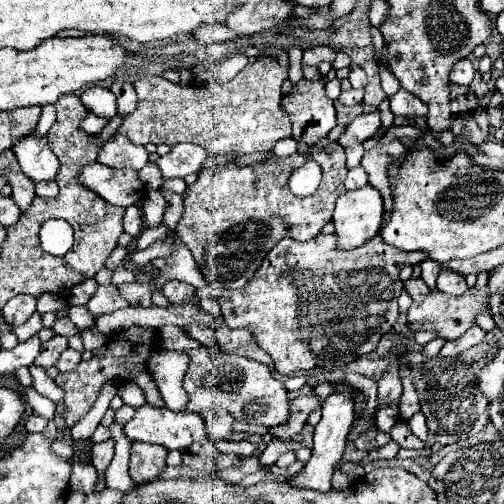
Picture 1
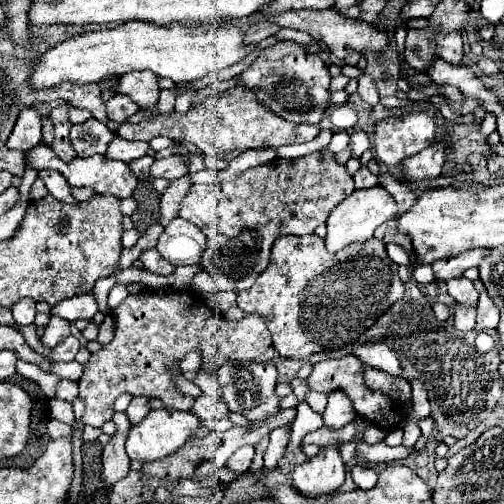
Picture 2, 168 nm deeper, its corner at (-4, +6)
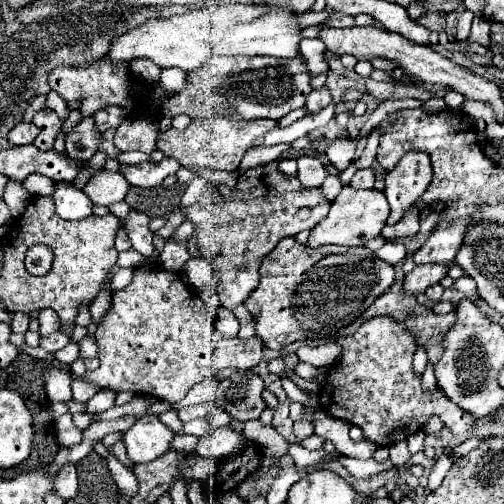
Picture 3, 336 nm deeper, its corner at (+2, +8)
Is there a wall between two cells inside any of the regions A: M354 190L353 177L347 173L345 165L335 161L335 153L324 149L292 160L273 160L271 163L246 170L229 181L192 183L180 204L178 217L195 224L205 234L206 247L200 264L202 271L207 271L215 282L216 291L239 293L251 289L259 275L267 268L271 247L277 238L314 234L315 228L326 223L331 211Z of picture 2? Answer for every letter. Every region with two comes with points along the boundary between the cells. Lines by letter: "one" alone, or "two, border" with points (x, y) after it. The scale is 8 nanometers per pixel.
A: one

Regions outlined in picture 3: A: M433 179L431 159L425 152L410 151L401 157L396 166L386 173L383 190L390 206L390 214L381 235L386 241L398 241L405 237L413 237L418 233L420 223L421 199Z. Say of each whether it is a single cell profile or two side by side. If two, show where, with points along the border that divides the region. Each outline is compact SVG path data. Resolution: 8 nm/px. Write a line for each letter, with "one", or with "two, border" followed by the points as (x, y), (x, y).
A: two, border (418, 205), (412, 204), (397, 221), (386, 225)

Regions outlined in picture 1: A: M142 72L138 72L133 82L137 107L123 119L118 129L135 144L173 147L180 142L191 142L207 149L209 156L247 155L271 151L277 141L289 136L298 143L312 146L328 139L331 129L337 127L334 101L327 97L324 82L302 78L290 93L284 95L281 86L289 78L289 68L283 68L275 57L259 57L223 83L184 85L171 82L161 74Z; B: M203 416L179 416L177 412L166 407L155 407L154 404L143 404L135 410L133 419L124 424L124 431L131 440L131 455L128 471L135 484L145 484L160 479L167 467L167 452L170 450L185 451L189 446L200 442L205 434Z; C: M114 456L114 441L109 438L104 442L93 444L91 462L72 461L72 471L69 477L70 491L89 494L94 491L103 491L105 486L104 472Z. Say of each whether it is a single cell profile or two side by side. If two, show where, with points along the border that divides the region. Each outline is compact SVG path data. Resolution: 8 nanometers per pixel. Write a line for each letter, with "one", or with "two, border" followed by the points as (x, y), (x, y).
A: two, border (284, 95), (281, 98), (281, 105), (291, 124), (292, 135)
B: two, border (132, 441), (156, 443), (168, 450)
C: two, border (92, 462), (92, 466), (98, 476), (95, 490)

